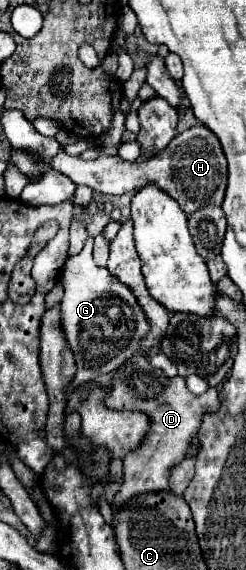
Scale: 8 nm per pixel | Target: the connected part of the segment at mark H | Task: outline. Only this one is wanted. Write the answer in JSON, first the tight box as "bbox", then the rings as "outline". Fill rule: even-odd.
{"bbox":[51,126,227,214],"outline":[[[195,126],[175,136],[165,150],[145,162],[125,162],[117,156],[101,154],[95,160],[83,160],[81,156],[69,156],[63,150],[51,160],[51,168],[69,176],[75,184],[85,184],[101,194],[125,194],[141,190],[145,184],[155,184],[179,202],[185,214],[191,214],[207,204],[221,204],[227,186],[227,160],[221,150],[219,138],[207,126]]]}

